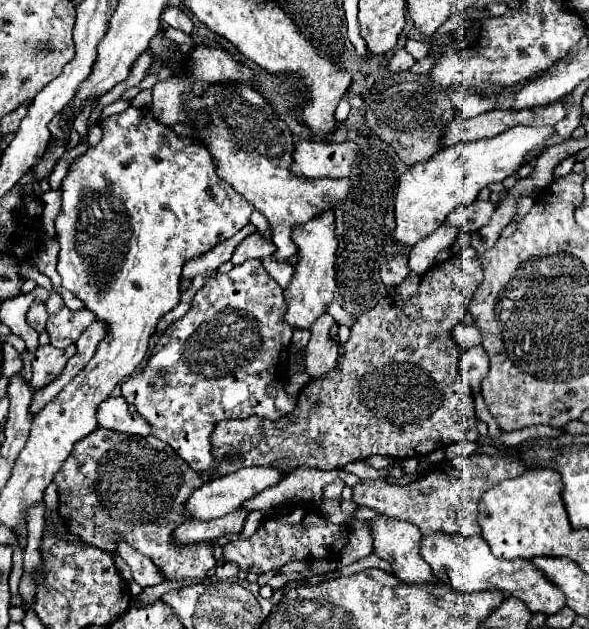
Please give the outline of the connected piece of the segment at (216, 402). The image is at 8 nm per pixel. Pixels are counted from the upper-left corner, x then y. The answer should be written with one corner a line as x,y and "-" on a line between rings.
259,259
235,265
229,273
215,273
197,291
191,309
171,323
159,337
153,357
147,361
143,371
133,373
121,383
121,395
155,427
155,437
169,443
197,473
207,471
211,467
209,435
217,421
245,419
251,415
279,419
295,409
295,399
285,393
285,355
293,329
285,325
283,315
283,289
265,271

